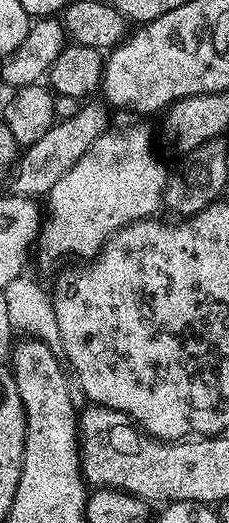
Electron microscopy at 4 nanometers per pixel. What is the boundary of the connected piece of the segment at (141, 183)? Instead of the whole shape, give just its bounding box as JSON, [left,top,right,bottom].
[37,128,168,264]

